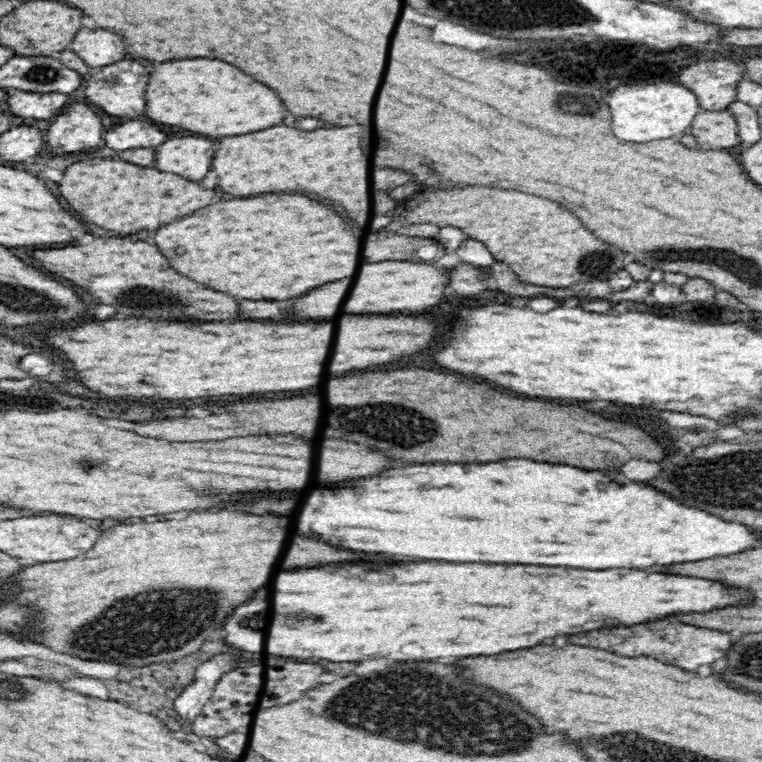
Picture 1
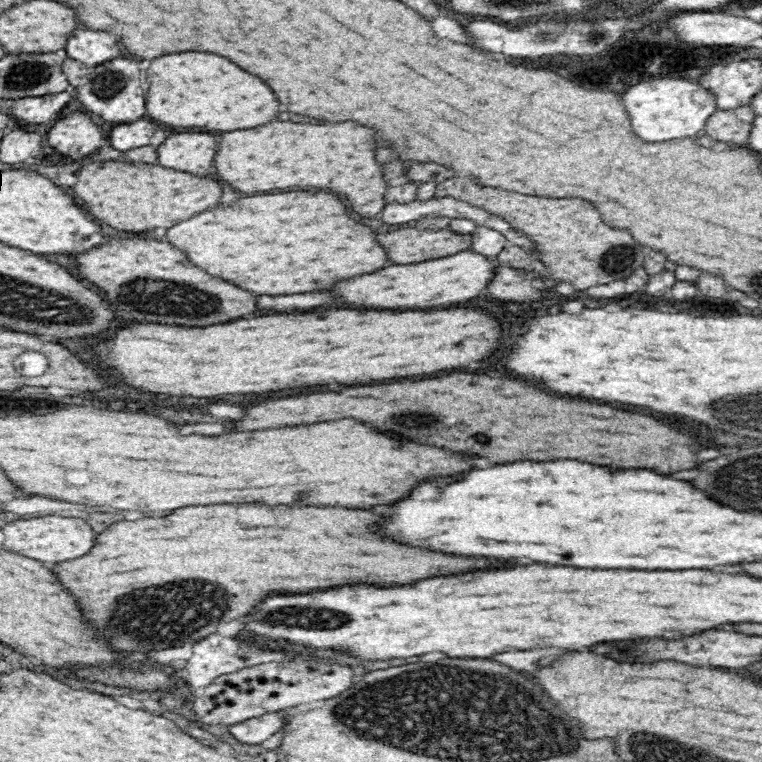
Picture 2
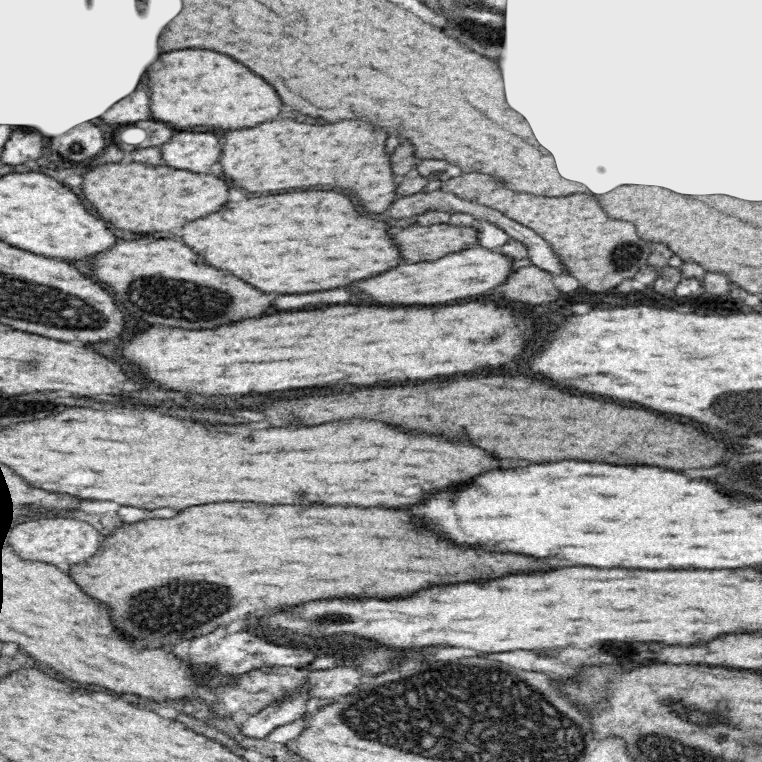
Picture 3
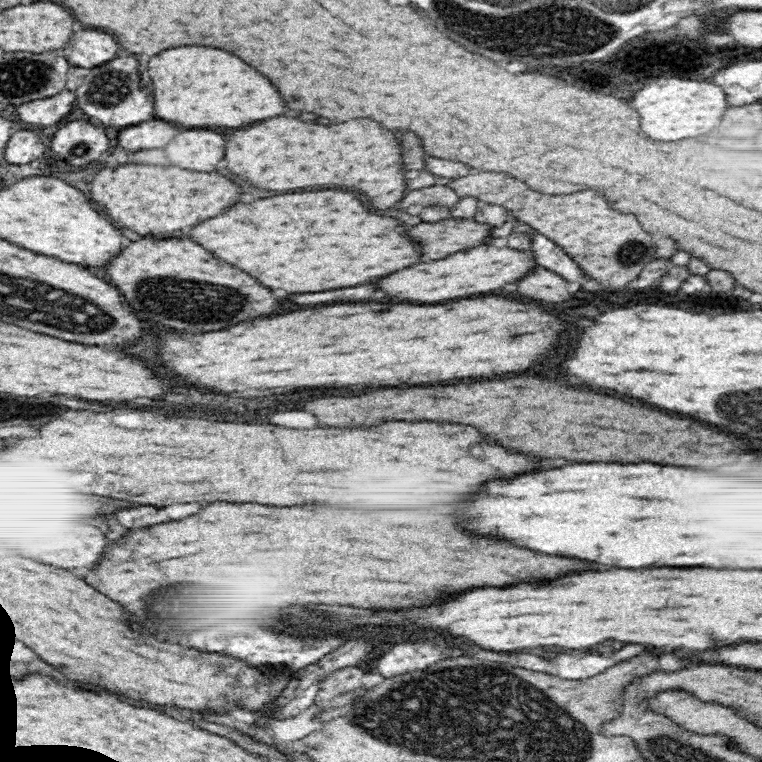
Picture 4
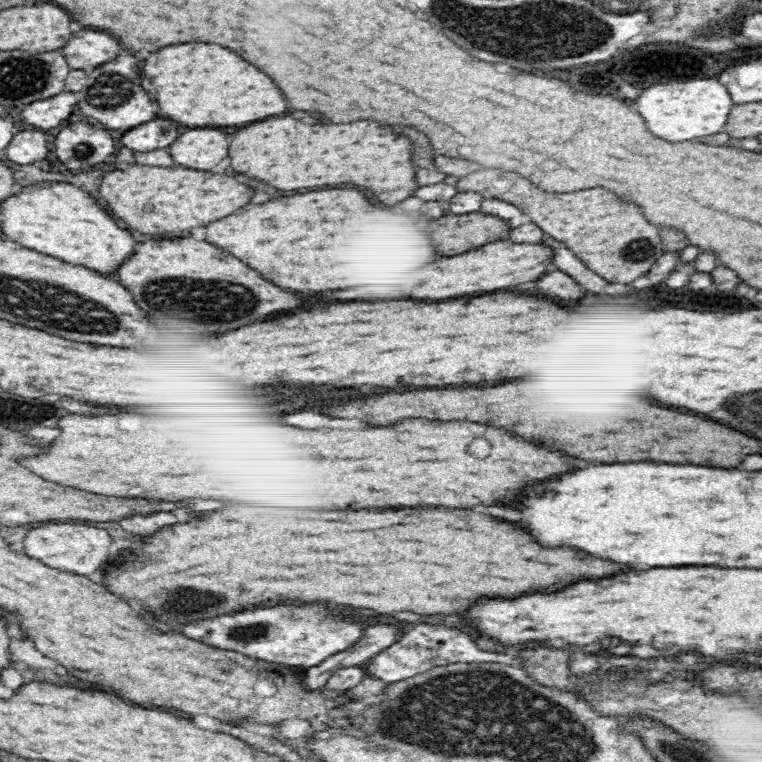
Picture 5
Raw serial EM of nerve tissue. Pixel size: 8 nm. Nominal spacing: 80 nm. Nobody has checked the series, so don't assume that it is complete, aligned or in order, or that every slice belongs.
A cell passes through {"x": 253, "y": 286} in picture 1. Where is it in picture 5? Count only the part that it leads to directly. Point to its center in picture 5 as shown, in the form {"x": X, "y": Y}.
{"x": 328, "y": 240}

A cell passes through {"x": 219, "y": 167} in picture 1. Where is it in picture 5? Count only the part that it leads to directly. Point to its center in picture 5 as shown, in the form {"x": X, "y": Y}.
{"x": 283, "y": 153}

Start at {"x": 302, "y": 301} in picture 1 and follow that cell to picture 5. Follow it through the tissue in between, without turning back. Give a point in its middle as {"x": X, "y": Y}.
{"x": 500, "y": 265}

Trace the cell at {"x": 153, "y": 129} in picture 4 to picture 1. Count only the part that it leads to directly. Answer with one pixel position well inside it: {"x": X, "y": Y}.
{"x": 137, "y": 134}

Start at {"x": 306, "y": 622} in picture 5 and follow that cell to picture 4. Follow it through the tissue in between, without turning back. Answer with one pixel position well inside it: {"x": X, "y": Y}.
{"x": 244, "y": 640}

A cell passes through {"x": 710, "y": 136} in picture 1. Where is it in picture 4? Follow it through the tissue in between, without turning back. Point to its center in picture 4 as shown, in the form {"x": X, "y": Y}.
{"x": 740, "y": 122}

